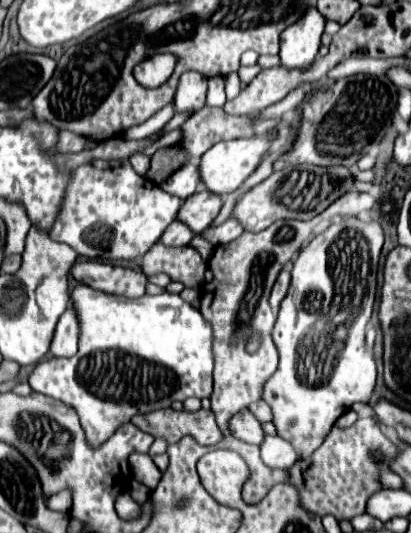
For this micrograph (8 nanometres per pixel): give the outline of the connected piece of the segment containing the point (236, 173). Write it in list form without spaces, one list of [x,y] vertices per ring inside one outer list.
[[[262,133],[262,135],[254,135],[248,139],[234,139],[234,141],[224,141],[224,143],[216,143],[212,149],[208,149],[202,155],[200,161],[200,181],[206,185],[208,191],[216,193],[216,195],[226,195],[236,191],[242,181],[258,167],[262,155],[270,149],[270,143],[274,139],[274,133]]]

